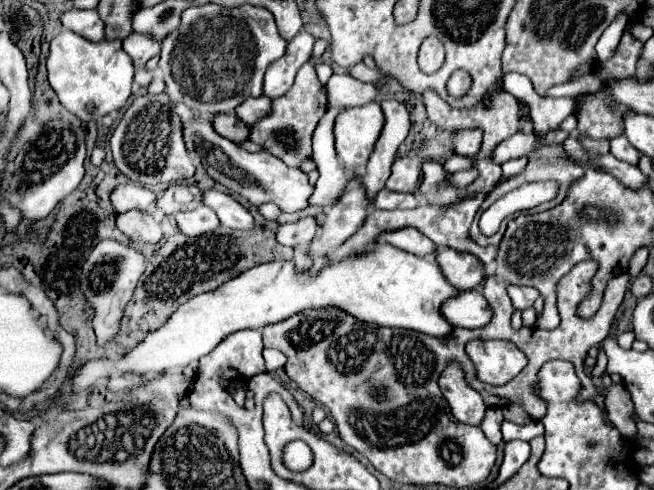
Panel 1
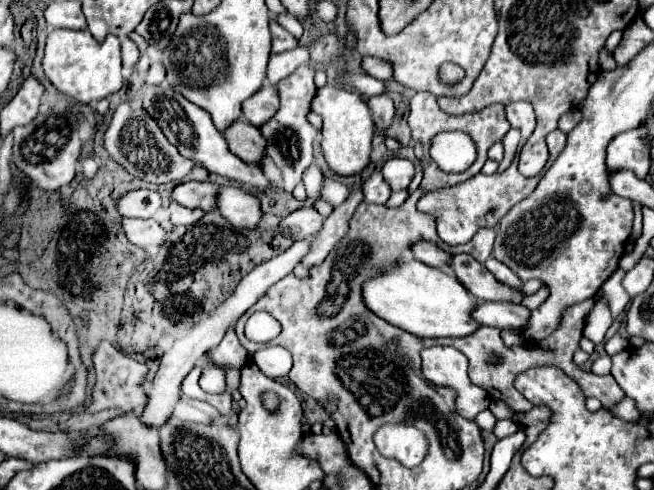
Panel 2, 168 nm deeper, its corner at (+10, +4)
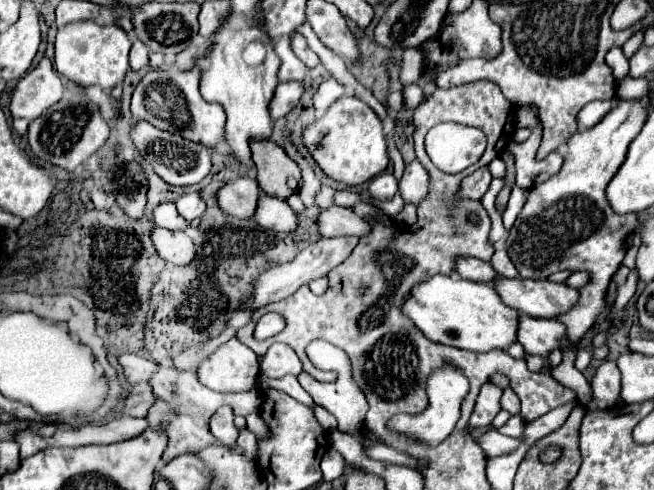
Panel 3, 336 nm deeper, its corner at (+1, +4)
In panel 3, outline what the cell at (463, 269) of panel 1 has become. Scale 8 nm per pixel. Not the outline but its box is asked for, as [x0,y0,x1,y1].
[492,276,578,318]

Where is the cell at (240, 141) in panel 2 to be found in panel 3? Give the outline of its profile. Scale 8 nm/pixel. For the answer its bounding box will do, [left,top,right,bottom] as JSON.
[252,140,300,198]

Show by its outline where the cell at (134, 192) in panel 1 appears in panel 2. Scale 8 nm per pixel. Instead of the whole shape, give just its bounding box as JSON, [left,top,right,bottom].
[117,190,161,218]

